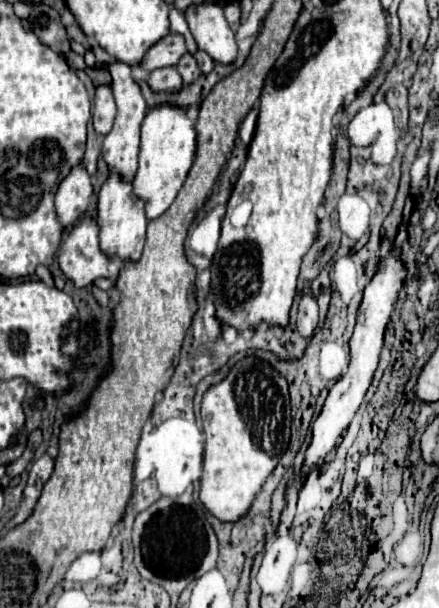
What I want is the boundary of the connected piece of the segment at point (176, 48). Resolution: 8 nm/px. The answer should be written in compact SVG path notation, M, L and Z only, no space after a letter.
M170 33L168 37L158 41L148 51L148 57L144 57L142 67L146 71L154 71L154 69L160 69L160 67L174 67L184 53L186 53L184 37L178 35L178 33Z

